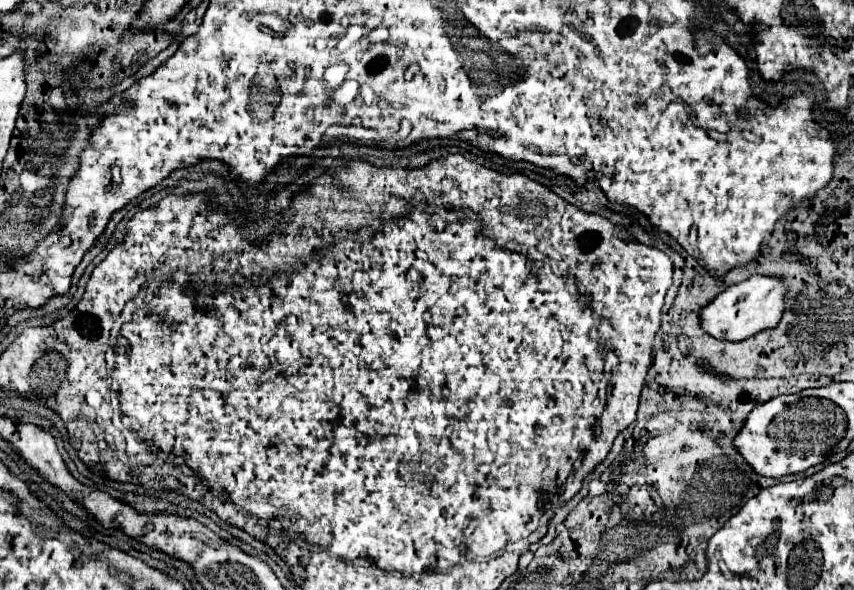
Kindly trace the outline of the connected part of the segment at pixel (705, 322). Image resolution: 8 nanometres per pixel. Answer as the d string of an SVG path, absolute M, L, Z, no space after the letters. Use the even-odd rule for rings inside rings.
M751 276L745 282L729 286L701 310L699 314L701 328L717 340L741 342L745 338L755 336L761 330L775 328L783 314L783 300L785 300L785 286L781 280L767 276Z

